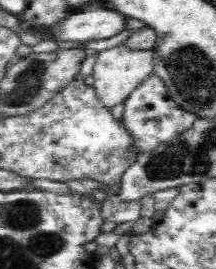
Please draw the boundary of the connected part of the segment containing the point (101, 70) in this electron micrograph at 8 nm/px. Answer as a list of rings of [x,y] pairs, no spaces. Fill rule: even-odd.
[[[128,39],[113,46],[97,52],[97,62],[94,66],[92,76],[94,87],[98,91],[99,98],[107,106],[115,106],[124,102],[135,87],[138,87],[146,78],[154,73],[154,49],[143,50],[142,47],[130,46]]]

